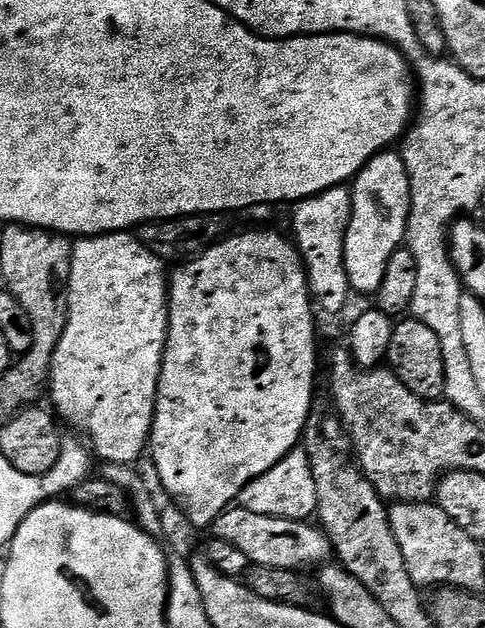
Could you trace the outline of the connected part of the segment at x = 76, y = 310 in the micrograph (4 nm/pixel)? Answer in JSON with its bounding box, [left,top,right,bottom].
[47,231,169,466]

